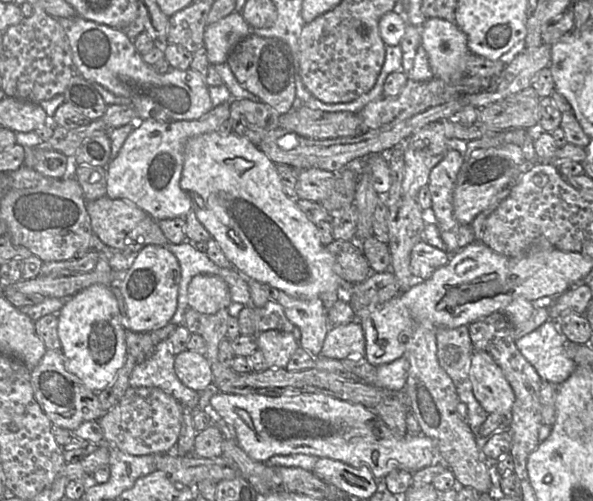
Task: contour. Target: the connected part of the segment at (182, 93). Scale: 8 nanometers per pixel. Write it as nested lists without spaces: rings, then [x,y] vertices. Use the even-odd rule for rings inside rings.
[[[79,16],[58,18],[72,51],[78,75],[91,83],[98,83],[116,96],[129,99],[138,120],[172,122],[198,120],[214,107],[208,85],[197,71],[170,69],[160,75],[142,60],[131,40],[123,31],[83,19]]]

